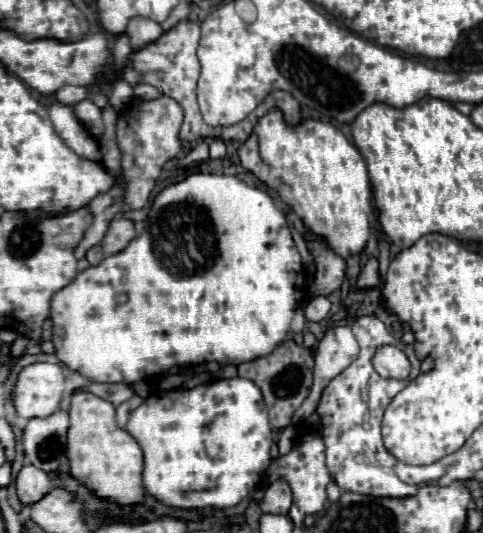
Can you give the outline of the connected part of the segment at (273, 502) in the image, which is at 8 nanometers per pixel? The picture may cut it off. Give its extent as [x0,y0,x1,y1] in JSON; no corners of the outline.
[260,480,292,514]

